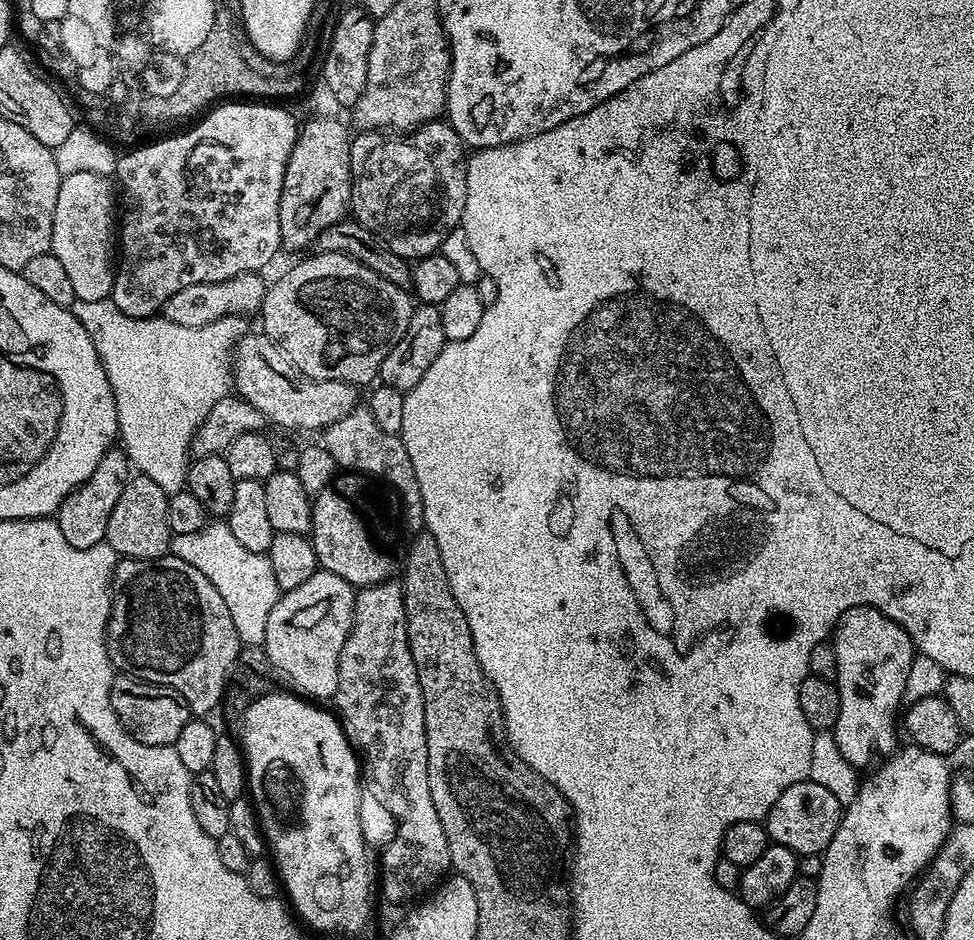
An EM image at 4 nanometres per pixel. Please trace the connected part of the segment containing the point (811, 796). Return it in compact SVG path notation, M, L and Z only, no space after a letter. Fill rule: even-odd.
M809 779L794 782L794 786L782 790L782 798L778 798L778 802L774 802L774 806L768 811L768 839L773 844L794 850L800 858L822 854L826 846L830 846L830 838L834 838L838 830L841 815L842 805L830 790L826 790L826 786L818 786L818 782Z

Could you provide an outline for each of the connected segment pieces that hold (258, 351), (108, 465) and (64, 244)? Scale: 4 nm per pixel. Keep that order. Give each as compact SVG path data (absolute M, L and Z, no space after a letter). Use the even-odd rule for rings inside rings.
M245 334L234 349L234 388L240 399L250 402L264 415L265 421L281 424L284 428L319 428L325 430L357 407L357 389L341 380L309 380L301 376L279 346L269 336Z
M114 446L98 462L94 474L86 478L62 502L62 506L55 514L56 525L62 530L66 542L78 550L86 550L90 546L105 543L110 526L110 514L114 514L114 506L118 506L118 498L122 498L122 490L128 485L130 471L128 472L129 453L123 447Z
M70 174L61 179L58 186L58 206L54 206L51 253L58 258L58 262L62 262L66 275L74 286L77 300L98 302L111 297L116 277L114 261L118 256L118 196L109 177L98 174Z

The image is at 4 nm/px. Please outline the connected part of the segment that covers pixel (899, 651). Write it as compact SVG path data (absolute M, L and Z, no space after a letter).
M858 606L842 614L830 643L836 655L834 683L840 695L838 722L834 729L836 745L848 762L864 770L879 756L888 756L896 748L898 713L914 655L912 638L905 628L898 627L877 608Z

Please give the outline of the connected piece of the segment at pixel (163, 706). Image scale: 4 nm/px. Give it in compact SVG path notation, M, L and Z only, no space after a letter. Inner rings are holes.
M127 674L117 675L113 679L110 706L114 706L114 714L118 714L124 729L146 746L175 745L182 726L193 719L188 703L175 690L160 684L147 684L145 680L137 680Z

